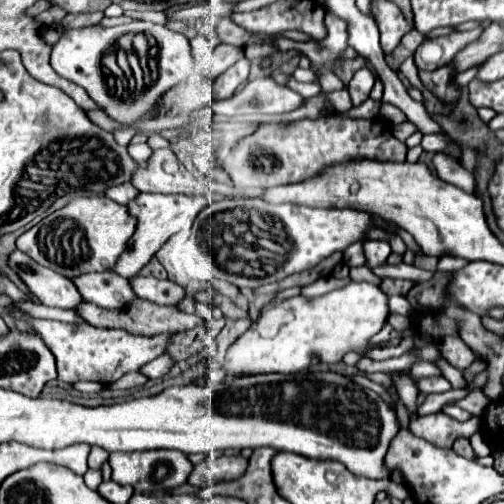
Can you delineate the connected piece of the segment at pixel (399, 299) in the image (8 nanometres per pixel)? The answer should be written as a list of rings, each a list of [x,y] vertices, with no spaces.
[[[390,296],[388,298],[388,306],[390,306],[390,314],[404,314],[408,316],[412,306],[410,302],[406,300],[406,296]]]

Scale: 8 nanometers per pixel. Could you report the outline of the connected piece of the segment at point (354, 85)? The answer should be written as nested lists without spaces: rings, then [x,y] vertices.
[[[360,68],[348,84],[348,92],[354,100],[354,106],[360,106],[360,98],[368,98],[374,86],[374,74],[370,68]]]

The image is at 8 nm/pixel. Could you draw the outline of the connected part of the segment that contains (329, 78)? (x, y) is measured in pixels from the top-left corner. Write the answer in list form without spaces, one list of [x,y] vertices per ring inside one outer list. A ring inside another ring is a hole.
[[[326,72],[326,76],[322,76],[320,86],[322,86],[324,92],[334,92],[334,90],[342,90],[344,88],[340,78],[336,74],[332,74],[332,72]]]

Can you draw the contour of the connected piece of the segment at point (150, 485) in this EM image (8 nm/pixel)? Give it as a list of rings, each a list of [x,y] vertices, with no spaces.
[[[150,450],[150,452],[110,452],[108,458],[112,466],[112,480],[118,484],[130,484],[136,492],[152,492],[180,486],[188,480],[194,464],[186,454],[176,450]]]

